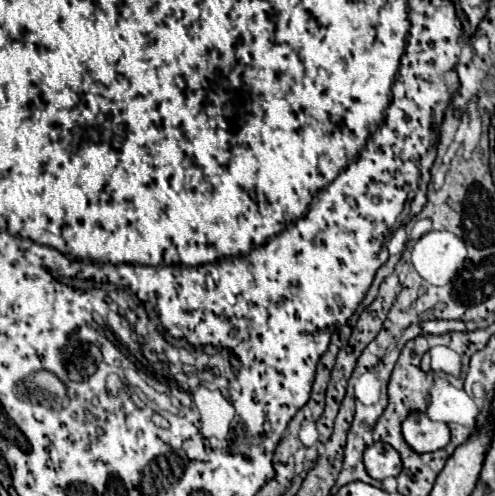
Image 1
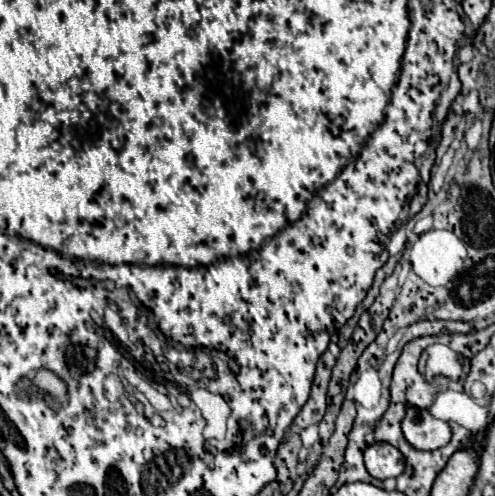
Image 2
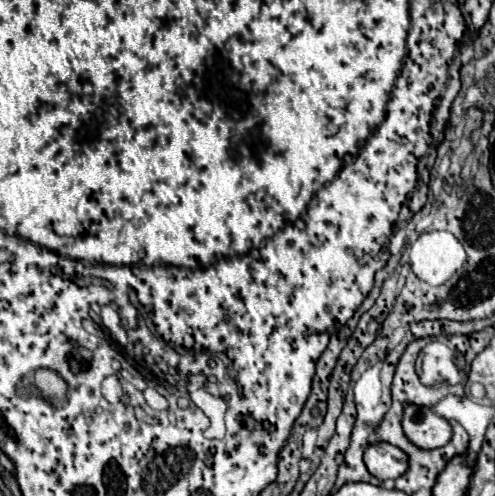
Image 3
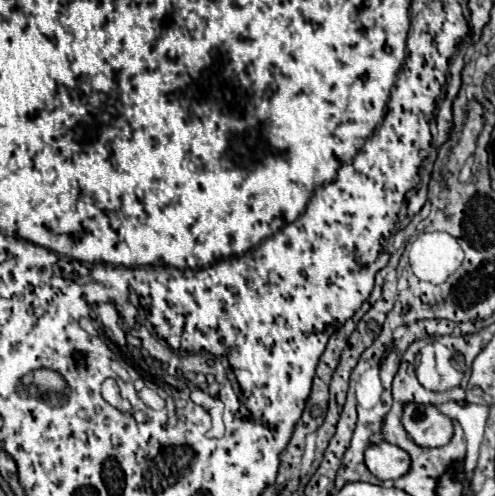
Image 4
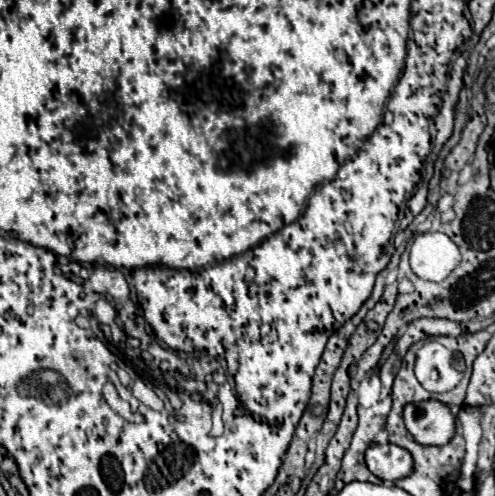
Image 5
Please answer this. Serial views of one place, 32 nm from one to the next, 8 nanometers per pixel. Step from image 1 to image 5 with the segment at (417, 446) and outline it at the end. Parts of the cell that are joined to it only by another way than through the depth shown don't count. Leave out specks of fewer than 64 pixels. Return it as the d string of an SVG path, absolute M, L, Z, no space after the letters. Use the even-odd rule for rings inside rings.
M436 400L408 404L404 408L404 424L422 446L444 446L454 436L454 418L448 408Z

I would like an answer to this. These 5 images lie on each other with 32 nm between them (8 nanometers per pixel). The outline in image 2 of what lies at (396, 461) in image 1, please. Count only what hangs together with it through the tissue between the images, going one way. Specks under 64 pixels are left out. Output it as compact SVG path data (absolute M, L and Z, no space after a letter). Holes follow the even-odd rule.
M376 442L366 448L364 452L364 464L370 476L378 480L396 478L404 470L404 456L386 442Z

